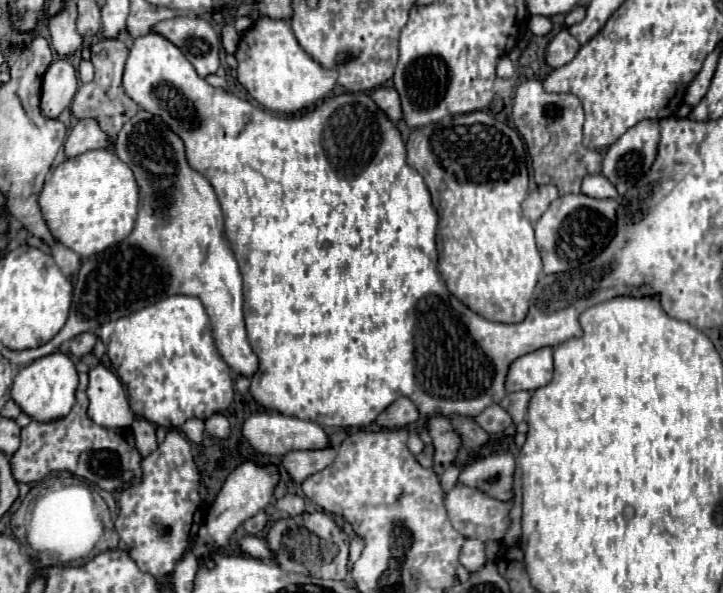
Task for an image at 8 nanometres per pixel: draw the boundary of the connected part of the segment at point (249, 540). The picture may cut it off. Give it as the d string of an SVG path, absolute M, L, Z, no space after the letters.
M243 536L239 542L239 548L243 554L249 554L253 558L259 558L259 560L273 560L275 554L271 554L265 546L265 542L257 536Z

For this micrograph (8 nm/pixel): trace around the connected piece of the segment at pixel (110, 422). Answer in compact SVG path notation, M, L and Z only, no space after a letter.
M97 364L89 370L89 408L87 414L93 422L105 428L127 428L133 424L135 416L129 410L127 394L117 378L109 368Z

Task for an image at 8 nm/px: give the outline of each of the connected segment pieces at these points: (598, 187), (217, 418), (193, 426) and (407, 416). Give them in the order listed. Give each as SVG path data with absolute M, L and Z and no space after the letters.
M591 174L585 176L581 192L591 198L617 198L615 186L603 176L603 174Z
M213 414L211 418L205 420L205 430L215 436L215 438L221 438L221 440L227 440L231 436L231 430L229 430L229 422L223 414Z
M189 420L183 424L183 432L185 436L193 442L193 444L201 444L203 442L203 422L201 420Z
M397 398L389 408L385 408L379 416L377 416L377 424L381 428L399 428L399 426L407 426L417 422L419 412L413 406L413 402L409 398Z

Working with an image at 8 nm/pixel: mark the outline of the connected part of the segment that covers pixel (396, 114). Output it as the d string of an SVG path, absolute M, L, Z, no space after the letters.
M381 86L377 88L373 94L375 104L393 120L399 122L401 120L401 100L397 98L397 90L393 90L393 86Z

